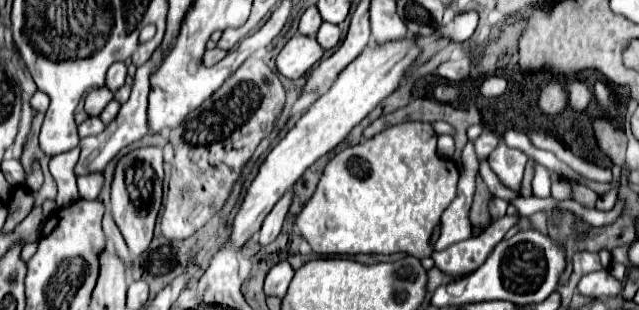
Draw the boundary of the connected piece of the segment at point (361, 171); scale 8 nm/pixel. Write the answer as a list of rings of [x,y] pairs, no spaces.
[[[399,123],[399,125],[393,125],[381,133],[377,133],[375,137],[371,139],[365,139],[363,143],[357,143],[353,147],[347,147],[343,151],[339,151],[325,167],[321,179],[319,179],[319,185],[313,193],[313,197],[303,205],[301,213],[297,215],[295,219],[295,225],[301,233],[303,239],[307,239],[307,243],[311,245],[311,249],[319,255],[357,255],[357,253],[383,253],[383,255],[391,255],[391,253],[409,253],[417,259],[423,259],[423,257],[429,257],[433,247],[429,245],[429,237],[435,229],[435,225],[439,223],[439,217],[443,215],[443,211],[449,207],[449,203],[453,201],[453,198],[457,194],[457,181],[459,181],[459,169],[457,165],[451,161],[451,159],[443,159],[437,155],[437,149],[435,149],[435,143],[437,141],[437,135],[433,131],[433,127],[429,123]]]

